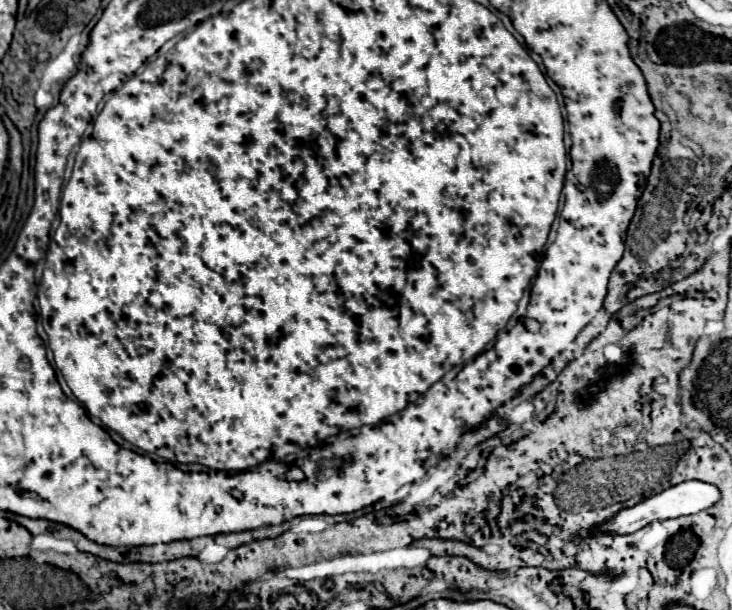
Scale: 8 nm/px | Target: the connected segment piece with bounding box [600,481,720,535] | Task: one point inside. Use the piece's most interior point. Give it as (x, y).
(689, 497)

